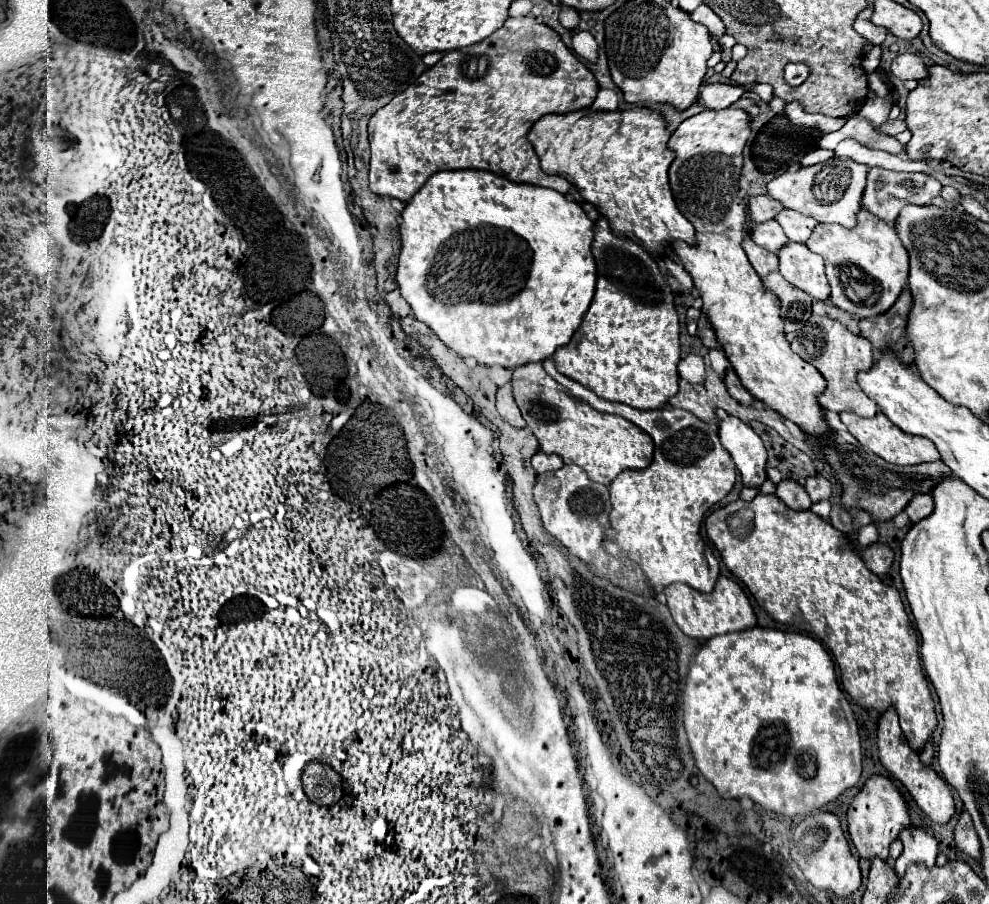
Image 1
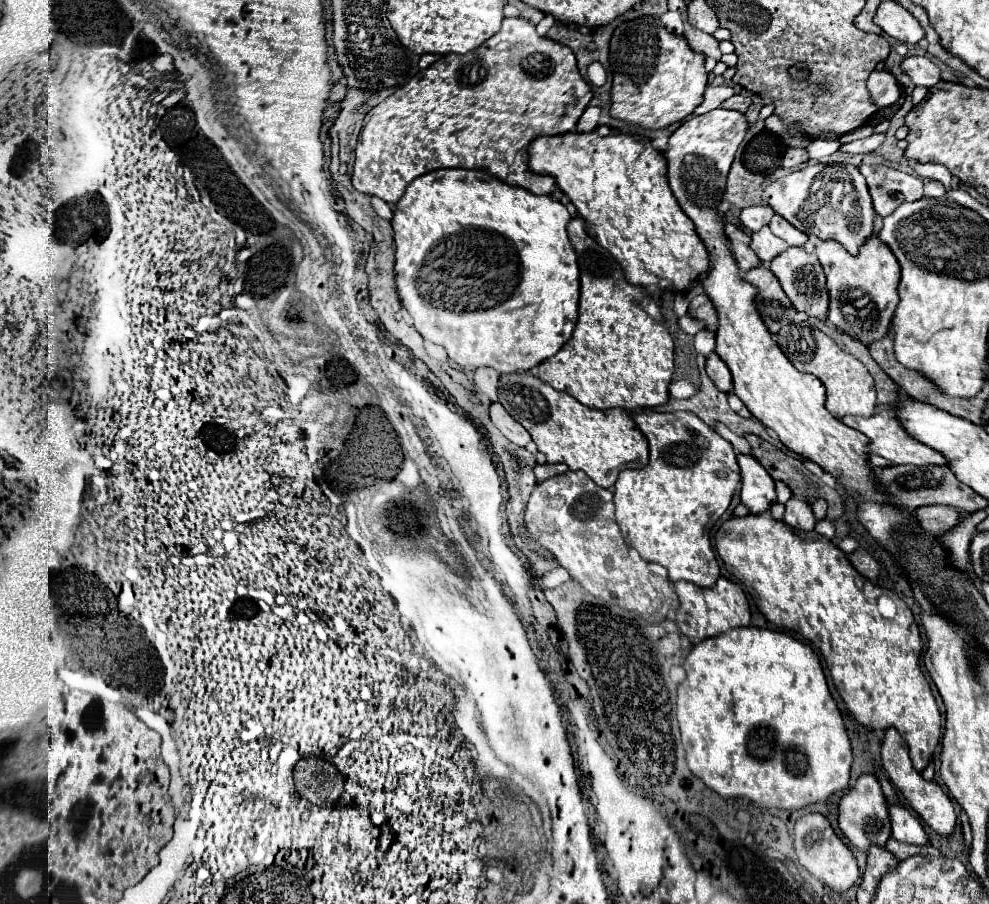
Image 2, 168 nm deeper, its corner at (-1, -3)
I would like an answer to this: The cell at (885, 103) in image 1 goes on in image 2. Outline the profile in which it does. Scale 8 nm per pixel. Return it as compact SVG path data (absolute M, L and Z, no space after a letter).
M889 70L871 72L871 76L867 78L867 90L871 94L871 102L877 108L887 108L887 106L895 104L901 96L899 82Z

